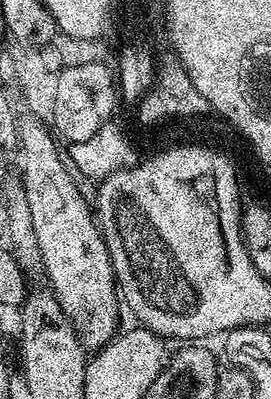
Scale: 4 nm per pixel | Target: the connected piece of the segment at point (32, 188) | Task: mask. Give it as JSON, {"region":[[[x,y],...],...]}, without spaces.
{"region":[[[25,116],[18,126],[18,152],[20,151],[18,173],[23,178],[26,203],[30,203],[30,219],[34,219],[34,235],[38,239],[38,251],[42,251],[43,276],[47,284],[52,286],[52,293],[58,299],[64,314],[68,316],[69,323],[80,334],[81,345],[97,351],[104,348],[121,328],[122,301],[118,296],[116,273],[112,269],[108,248],[104,237],[100,234],[100,226],[96,223],[93,206],[78,191],[73,170],[69,166],[69,170],[64,166],[64,161],[60,158],[60,149],[56,146],[57,138],[50,132],[49,126],[29,116]]]}

